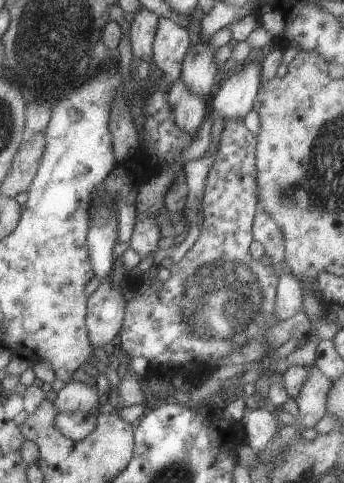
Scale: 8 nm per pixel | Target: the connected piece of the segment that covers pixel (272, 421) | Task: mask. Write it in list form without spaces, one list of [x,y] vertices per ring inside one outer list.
[[[244,406],[244,412],[240,420],[242,432],[244,432],[244,443],[256,453],[262,452],[268,442],[276,436],[278,432],[276,417],[269,407],[258,406],[248,410]]]

